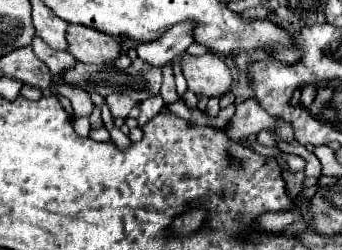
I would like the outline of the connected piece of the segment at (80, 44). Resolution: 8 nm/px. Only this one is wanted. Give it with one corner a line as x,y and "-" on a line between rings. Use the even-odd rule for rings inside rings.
69,24
67,42
69,42
69,52
79,62
85,64
113,66
113,62
121,54
121,42
117,38
111,38
103,32
79,24

